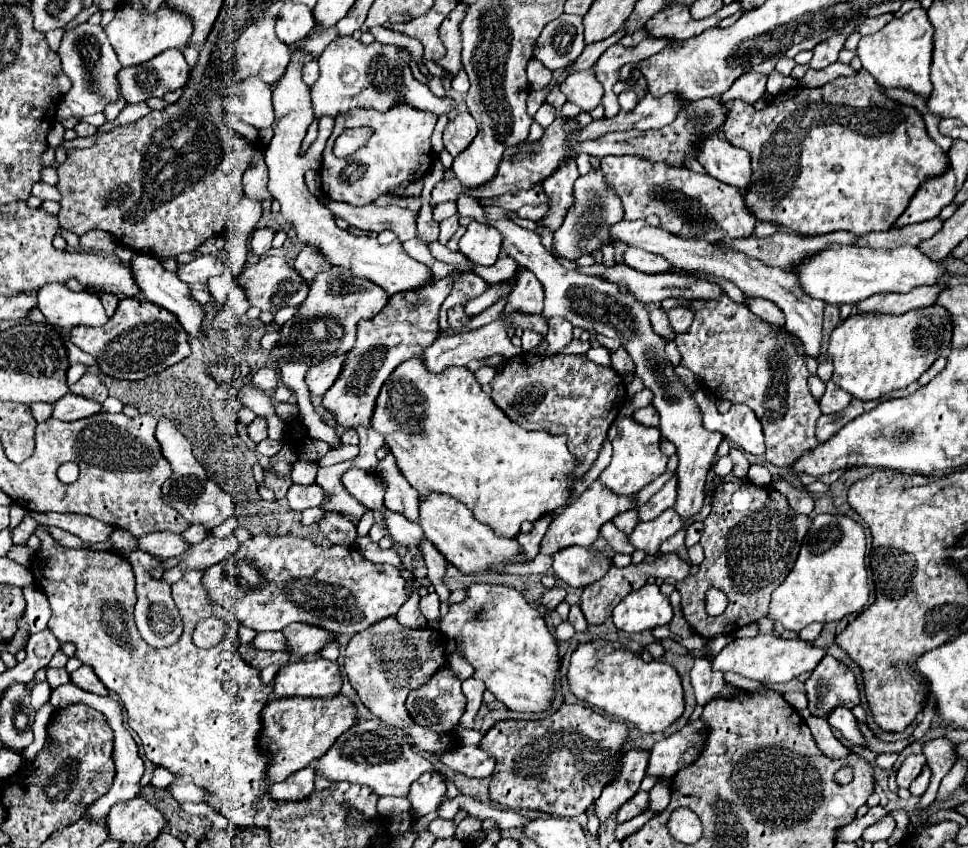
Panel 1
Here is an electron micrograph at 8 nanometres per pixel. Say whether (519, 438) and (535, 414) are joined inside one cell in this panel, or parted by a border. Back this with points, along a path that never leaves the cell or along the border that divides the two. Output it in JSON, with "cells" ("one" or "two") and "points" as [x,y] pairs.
{"cells":"two","points":[[490,395],[494,403],[520,427],[527,430],[546,430],[552,435],[566,435],[567,446],[571,454],[574,455]]}

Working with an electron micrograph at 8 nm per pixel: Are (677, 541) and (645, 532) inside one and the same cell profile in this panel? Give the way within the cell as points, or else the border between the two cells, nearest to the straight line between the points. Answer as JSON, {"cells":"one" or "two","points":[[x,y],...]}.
{"cells":"two","points":[[659,552],[660,545],[664,541],[666,541],[668,537],[675,535],[678,531],[681,531],[683,529]]}

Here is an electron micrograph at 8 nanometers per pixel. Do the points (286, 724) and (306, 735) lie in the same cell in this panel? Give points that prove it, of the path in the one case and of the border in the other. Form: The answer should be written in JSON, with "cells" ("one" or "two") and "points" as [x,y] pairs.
{"cells":"one","points":[[300,724]]}

